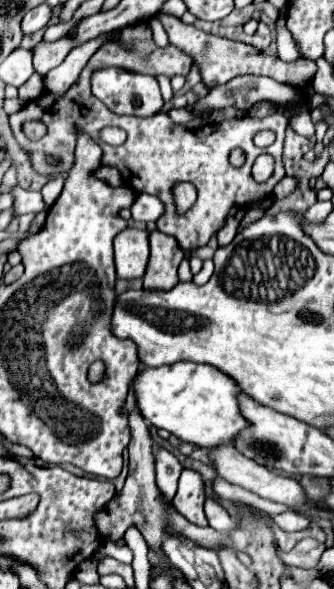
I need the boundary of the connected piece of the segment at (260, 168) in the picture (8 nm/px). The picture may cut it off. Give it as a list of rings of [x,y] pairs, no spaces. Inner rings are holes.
[[[268,154],[258,156],[252,167],[252,175],[256,182],[261,183],[271,177],[274,171],[274,159]]]

